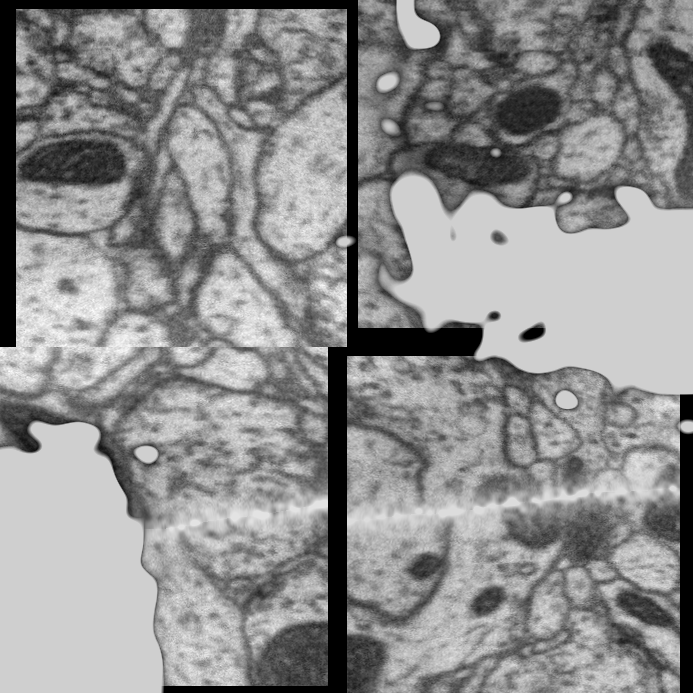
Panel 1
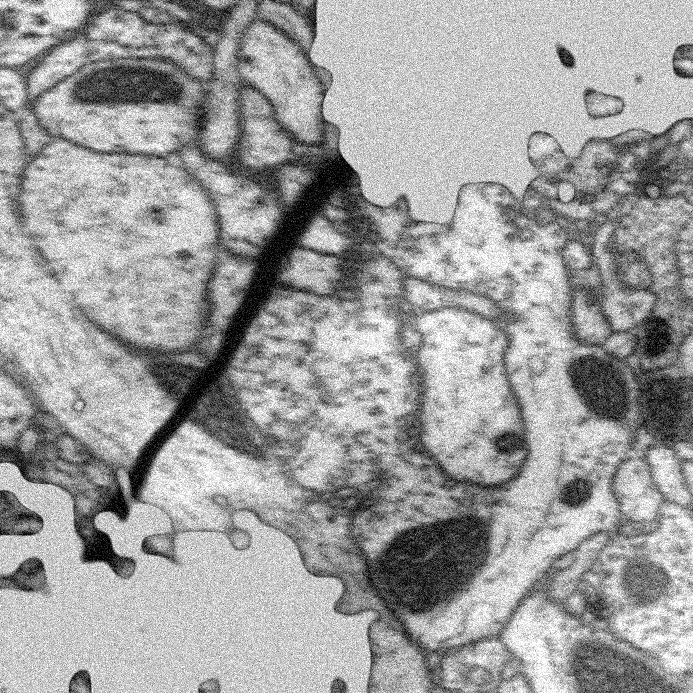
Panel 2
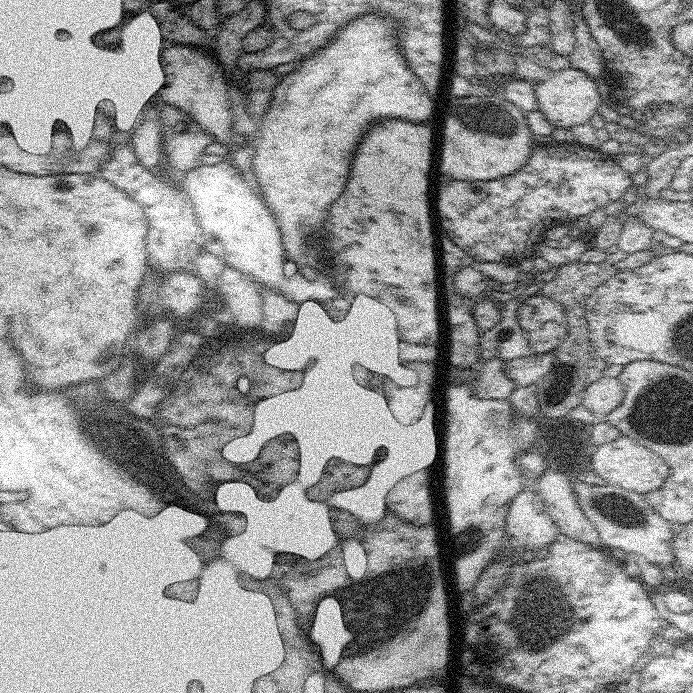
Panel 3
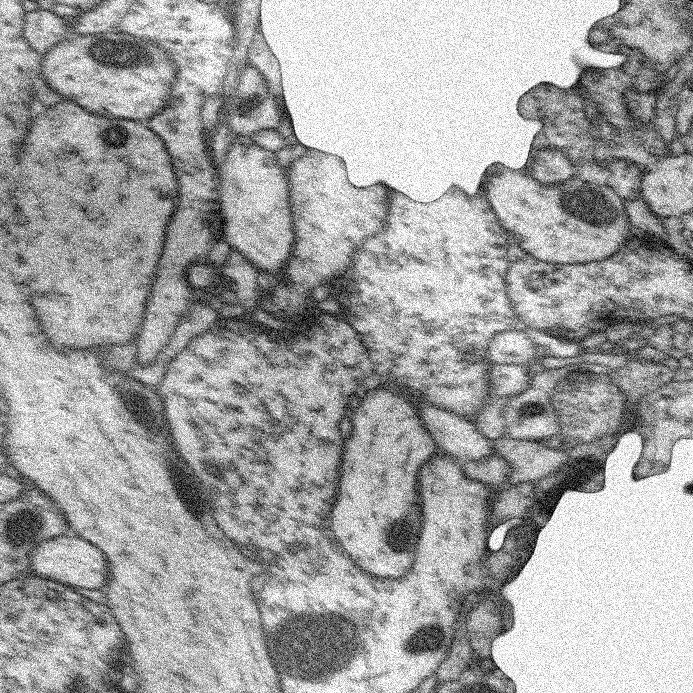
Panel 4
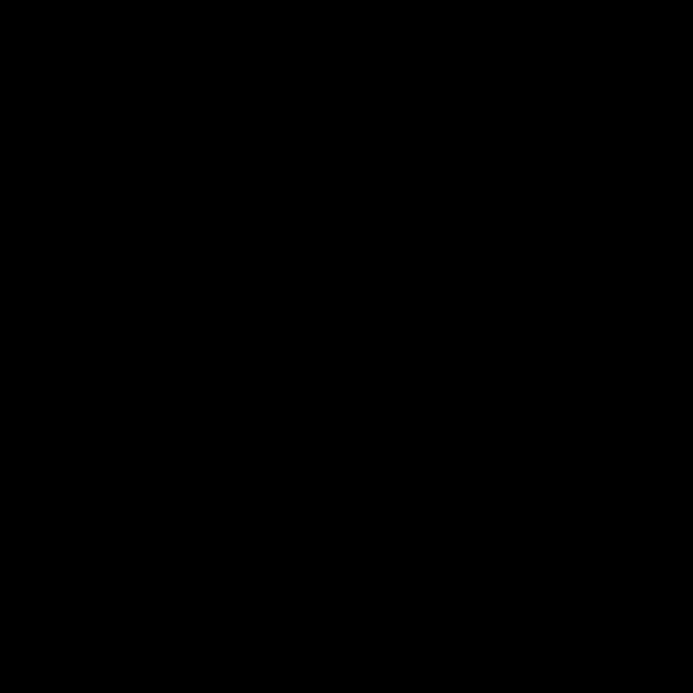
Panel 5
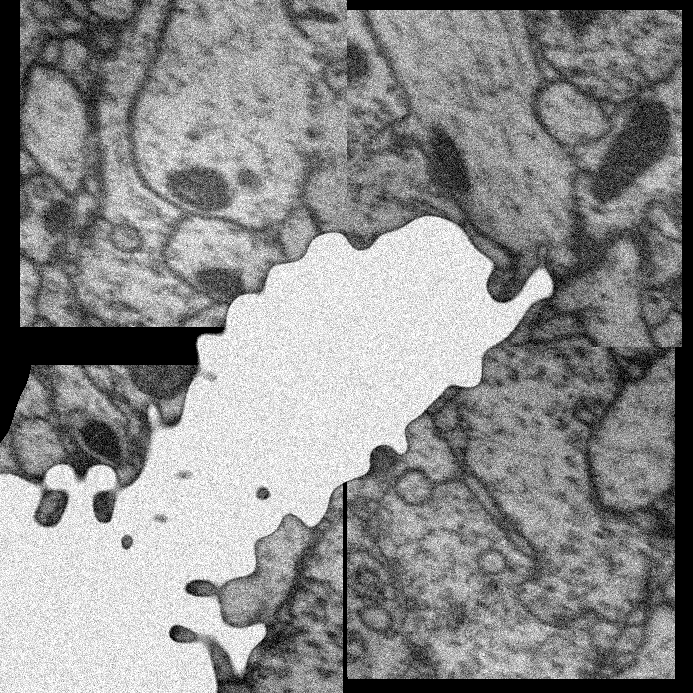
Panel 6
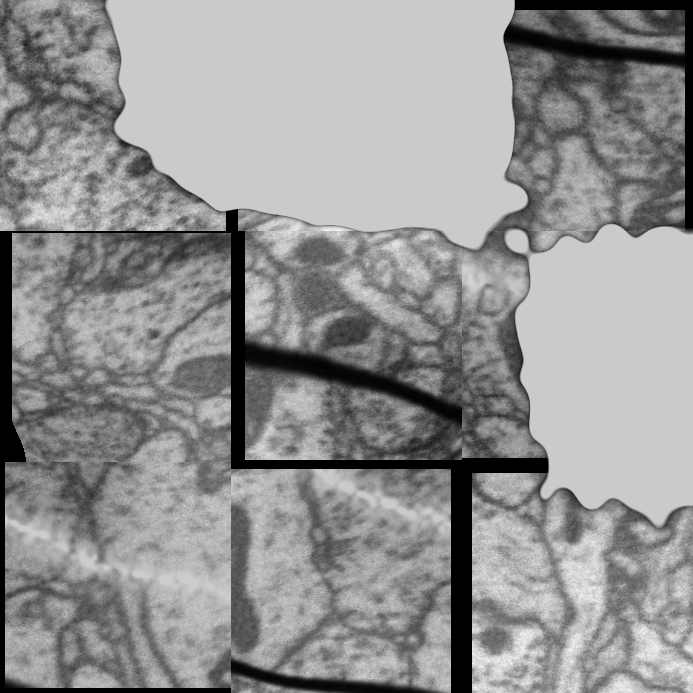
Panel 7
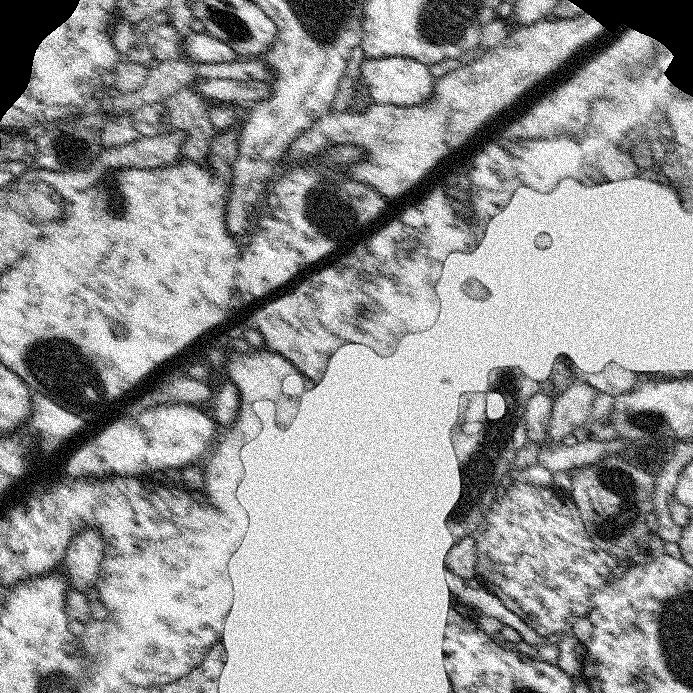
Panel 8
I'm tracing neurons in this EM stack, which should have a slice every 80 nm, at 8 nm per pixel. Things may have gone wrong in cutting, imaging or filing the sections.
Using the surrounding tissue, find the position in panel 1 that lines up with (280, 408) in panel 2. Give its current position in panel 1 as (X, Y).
(172, 497)

